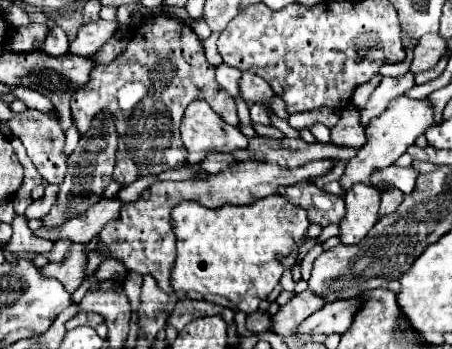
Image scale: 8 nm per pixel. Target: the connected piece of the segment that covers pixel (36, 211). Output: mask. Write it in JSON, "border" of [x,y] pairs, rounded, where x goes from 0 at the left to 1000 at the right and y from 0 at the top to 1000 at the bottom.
{"border":[[[102,530],[102,547],[88,570],[80,570],[62,599],[58,599],[58,622],[62,628],[88,628],[93,616],[102,616],[111,605],[111,593],[119,587],[119,564],[128,559],[128,530]]]}

